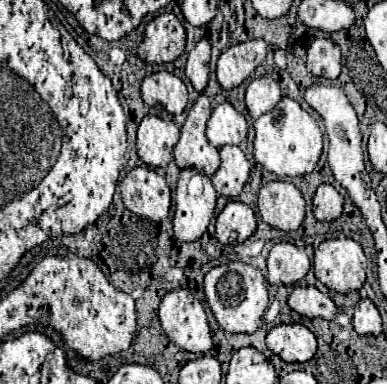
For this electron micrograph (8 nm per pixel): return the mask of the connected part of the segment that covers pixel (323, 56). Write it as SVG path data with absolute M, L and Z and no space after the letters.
M314 39L306 51L306 67L312 75L336 79L340 75L340 47L330 39Z

